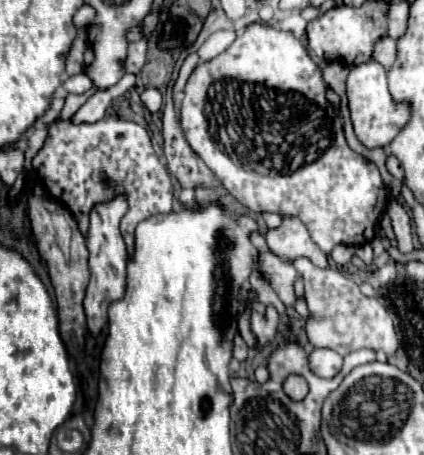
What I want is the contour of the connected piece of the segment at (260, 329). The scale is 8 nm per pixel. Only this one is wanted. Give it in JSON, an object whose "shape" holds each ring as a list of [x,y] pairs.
{"shape":[[[268,307],[266,315],[252,313],[252,331],[258,339],[258,347],[264,347],[274,339],[276,325],[278,325],[278,311],[274,307]]]}

